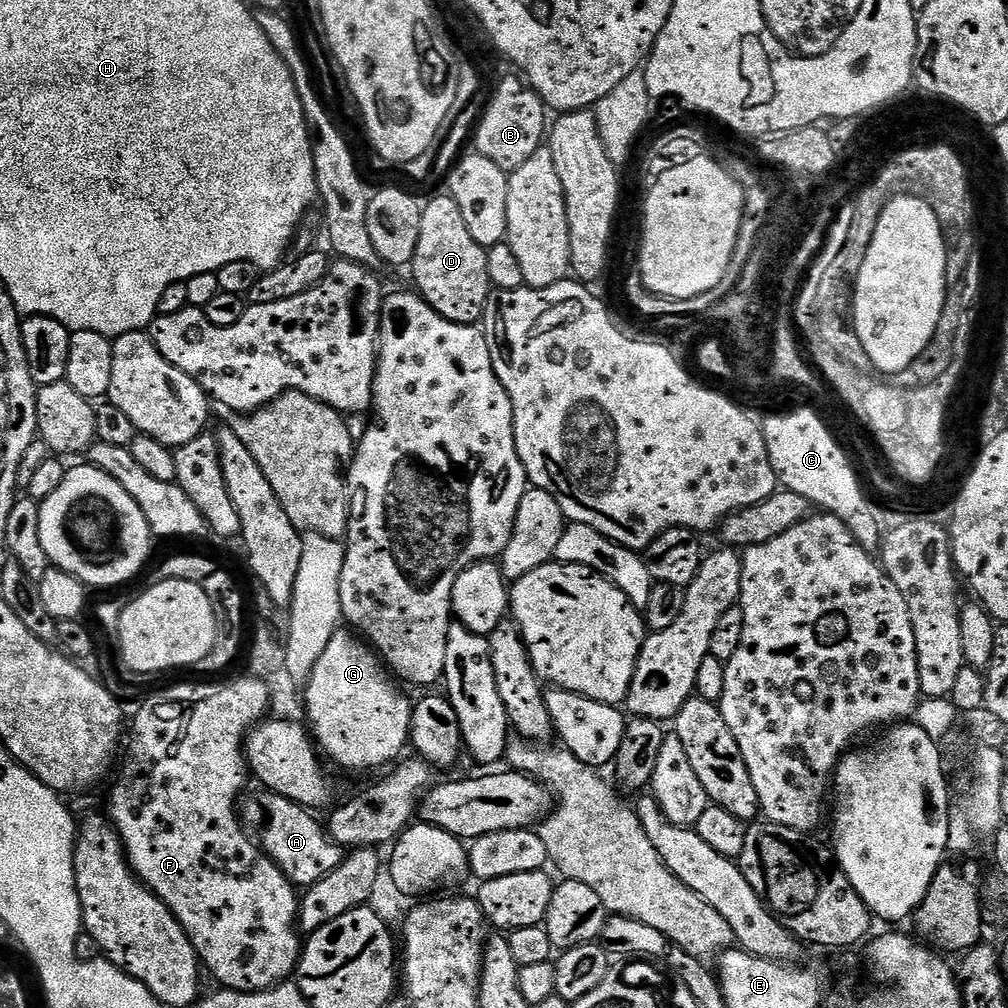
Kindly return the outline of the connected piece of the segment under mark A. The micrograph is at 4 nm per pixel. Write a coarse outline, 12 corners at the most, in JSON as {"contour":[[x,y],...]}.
{"contour":[[277,792],[243,819],[293,885],[316,884],[345,849],[309,809]]}

